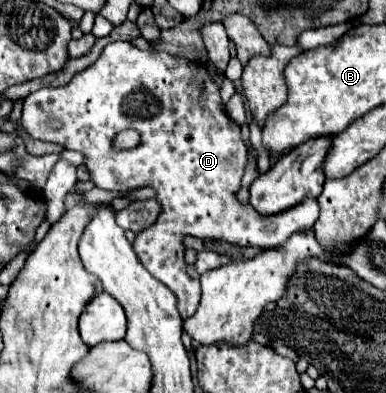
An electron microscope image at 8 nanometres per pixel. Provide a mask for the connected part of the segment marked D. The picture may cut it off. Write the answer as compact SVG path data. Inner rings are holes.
M128 41L109 43L99 59L77 73L63 87L43 87L25 97L23 103L23 129L41 141L53 141L65 149L73 149L85 155L85 165L91 173L91 181L107 191L133 191L139 187L151 187L157 193L161 213L153 227L139 233L133 241L133 249L143 267L161 283L165 283L179 299L179 313L183 319L197 311L201 287L185 271L183 237L195 235L205 239L225 239L243 247L277 247L283 245L291 233L311 227L319 217L317 201L303 201L289 213L277 213L277 217L257 217L253 209L241 205L235 193L241 187L241 177L247 167L247 147L241 139L239 125L223 111L223 101L217 85L203 67L203 63L157 51L142 51ZM123 129L137 129L141 135L141 147L115 153L111 147L113 137Z

